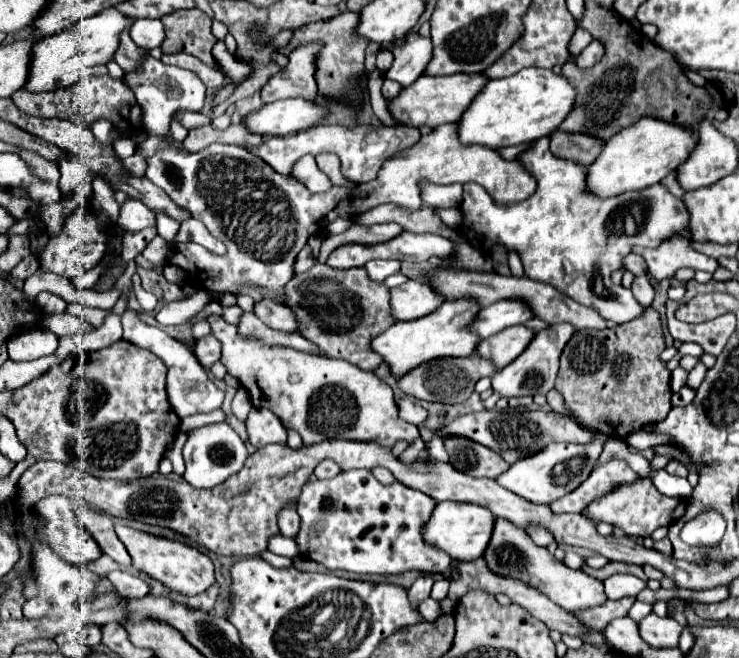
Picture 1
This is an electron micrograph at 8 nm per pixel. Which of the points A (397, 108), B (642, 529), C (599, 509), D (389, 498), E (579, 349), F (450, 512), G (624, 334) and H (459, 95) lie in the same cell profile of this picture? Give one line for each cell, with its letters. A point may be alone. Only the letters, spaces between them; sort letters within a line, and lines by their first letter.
A H
B C
D
E G
F

